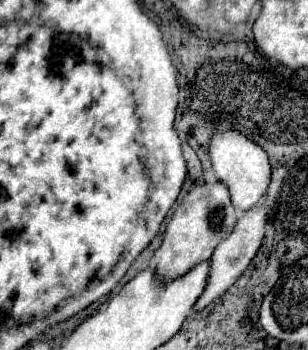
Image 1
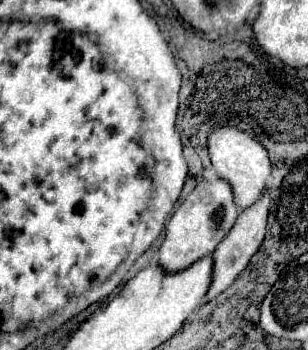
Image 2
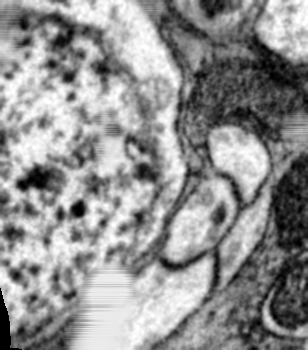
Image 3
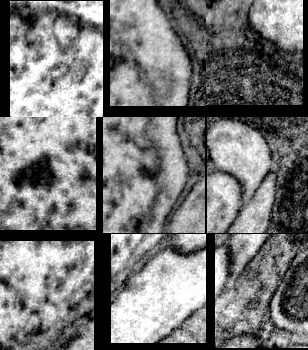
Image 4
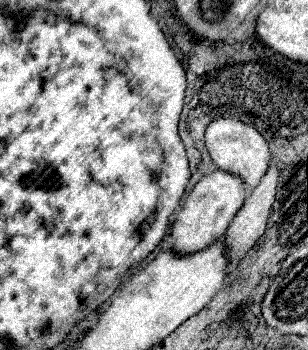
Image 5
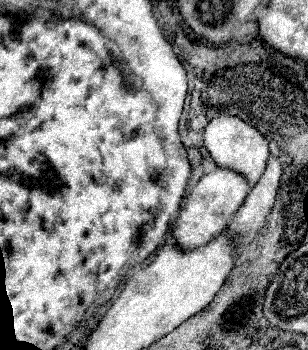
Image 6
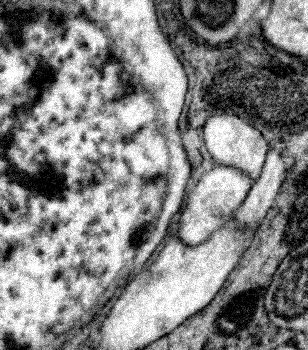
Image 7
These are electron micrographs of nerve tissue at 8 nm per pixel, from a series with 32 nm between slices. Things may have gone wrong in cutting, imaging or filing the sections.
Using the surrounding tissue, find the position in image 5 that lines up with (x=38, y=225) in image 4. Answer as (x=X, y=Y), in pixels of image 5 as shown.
(x=45, y=229)

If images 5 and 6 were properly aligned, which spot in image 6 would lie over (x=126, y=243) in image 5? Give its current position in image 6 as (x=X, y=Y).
(x=126, y=243)

